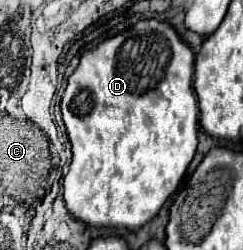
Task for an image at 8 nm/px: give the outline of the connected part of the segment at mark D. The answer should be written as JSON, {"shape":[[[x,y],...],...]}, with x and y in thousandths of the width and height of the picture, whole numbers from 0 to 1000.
{"shape":[[[609,76],[609,84],[568,84],[535,116],[486,132],[477,148],[453,148],[420,164],[395,196],[354,204],[329,228],[329,252],[313,284],[288,300],[263,388],[255,388],[255,484],[272,500],[272,532],[296,572],[296,652],[288,684],[263,708],[263,804],[280,844],[387,908],[519,908],[535,924],[568,924],[584,900],[601,900],[617,876],[642,868],[642,852],[667,836],[683,796],[724,764],[741,716],[757,708],[807,580],[815,580],[815,396],[790,356],[790,292],[798,292],[798,212],[782,188],[749,164],[749,148],[716,124],[716,108],[691,84],[650,84],[650,76]]]}

